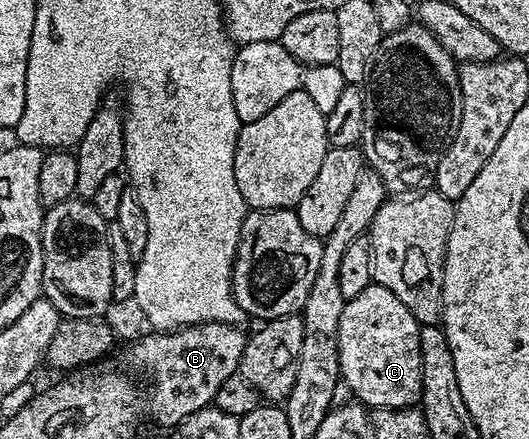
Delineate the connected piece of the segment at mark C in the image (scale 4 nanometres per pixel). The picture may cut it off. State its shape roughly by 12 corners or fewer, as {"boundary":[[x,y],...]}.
{"boundary":[[382,284],[345,301],[341,378],[366,409],[420,401],[421,329]]}

